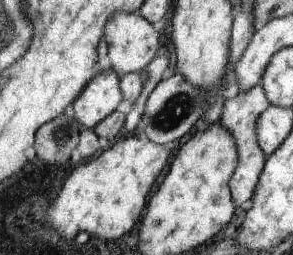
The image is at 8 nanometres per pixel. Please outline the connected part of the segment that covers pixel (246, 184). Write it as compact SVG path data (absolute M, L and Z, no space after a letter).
M261 83L246 92L237 93L229 96L225 101L221 123L229 128L237 142L237 149L240 153L240 164L230 181L232 196L237 206L243 205L245 201L254 197L261 174L264 172L267 163L266 153L261 149L258 141L258 122L260 117L268 111L272 103L269 101L264 85Z

